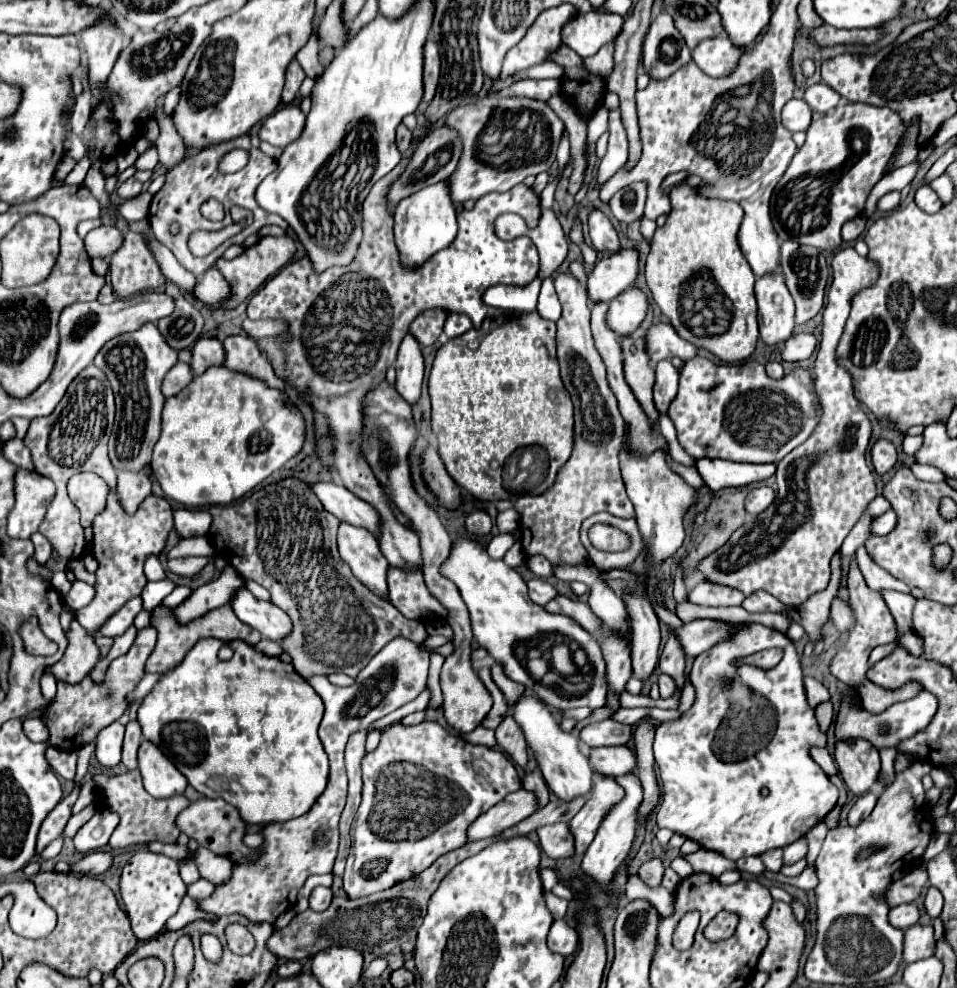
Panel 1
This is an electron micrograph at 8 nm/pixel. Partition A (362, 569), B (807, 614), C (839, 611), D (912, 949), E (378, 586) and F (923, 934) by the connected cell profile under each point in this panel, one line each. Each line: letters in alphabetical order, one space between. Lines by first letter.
A E
B
C
D F

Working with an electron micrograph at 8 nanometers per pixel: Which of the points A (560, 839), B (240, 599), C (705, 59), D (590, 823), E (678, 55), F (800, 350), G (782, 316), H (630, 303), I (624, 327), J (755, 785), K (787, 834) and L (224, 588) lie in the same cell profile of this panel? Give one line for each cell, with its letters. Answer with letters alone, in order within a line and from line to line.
A
B
C
D
E
F
G
H I
J K
L

